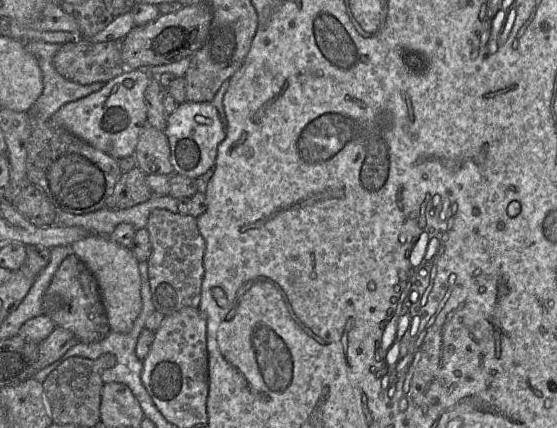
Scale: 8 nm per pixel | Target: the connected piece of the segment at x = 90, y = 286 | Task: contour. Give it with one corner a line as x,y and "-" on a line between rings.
73,252
62,261
44,293
42,313
51,318
56,327
72,331
79,342
99,342
111,331
98,282
85,263

